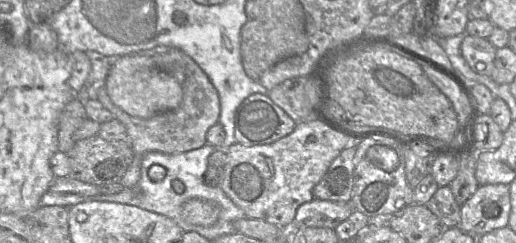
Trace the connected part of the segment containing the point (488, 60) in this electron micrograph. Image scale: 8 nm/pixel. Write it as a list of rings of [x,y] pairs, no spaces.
[[[464,35],[460,49],[462,56],[474,72],[491,76],[497,49],[488,38]]]

